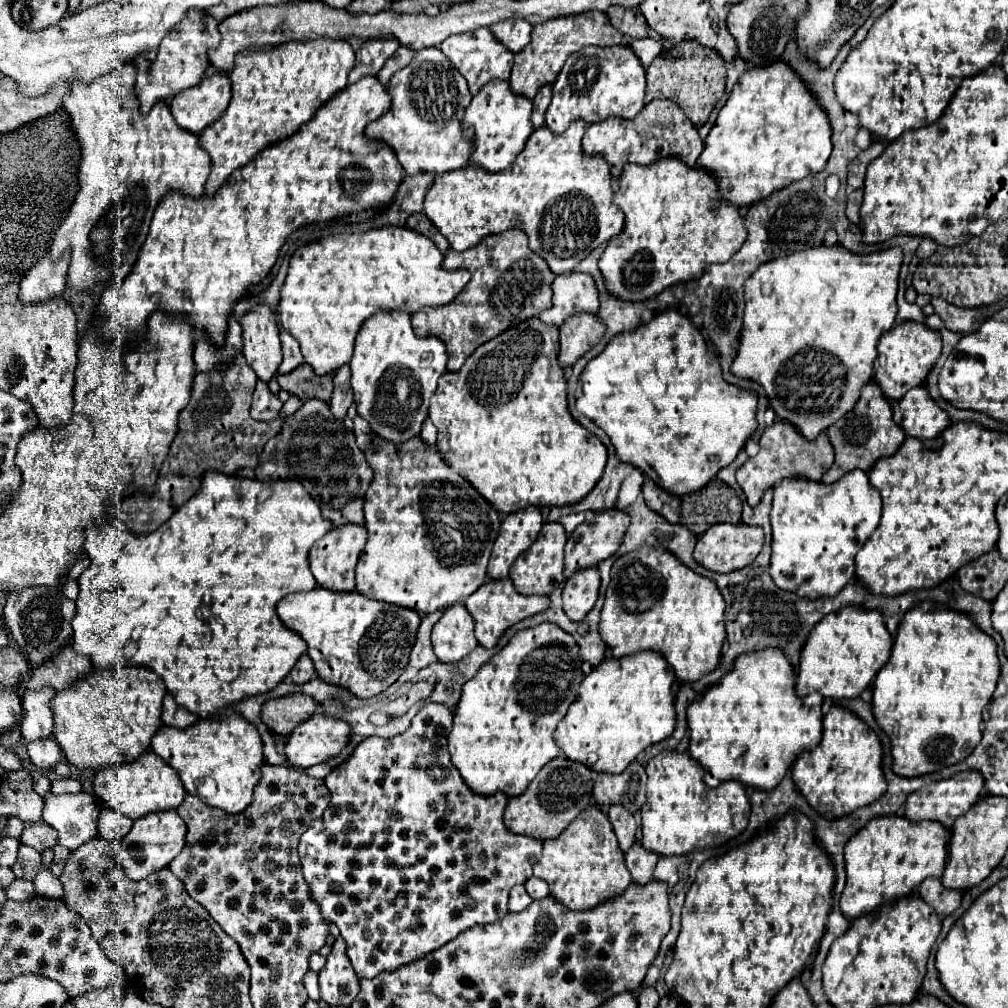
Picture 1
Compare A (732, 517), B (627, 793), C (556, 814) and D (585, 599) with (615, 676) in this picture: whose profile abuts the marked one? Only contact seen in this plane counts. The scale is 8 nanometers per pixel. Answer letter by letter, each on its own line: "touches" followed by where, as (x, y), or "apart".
A: apart
B: touches (620, 772)
C: touches (579, 762)
D: apart

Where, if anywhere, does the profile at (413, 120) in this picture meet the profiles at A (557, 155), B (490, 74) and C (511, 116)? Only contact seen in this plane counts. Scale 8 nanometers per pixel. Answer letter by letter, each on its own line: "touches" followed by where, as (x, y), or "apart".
A: touches (450, 170)
B: touches (456, 69)
C: touches (468, 130)

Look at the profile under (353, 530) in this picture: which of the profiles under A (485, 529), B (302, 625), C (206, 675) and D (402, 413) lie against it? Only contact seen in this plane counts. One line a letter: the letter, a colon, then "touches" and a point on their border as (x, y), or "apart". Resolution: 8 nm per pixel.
A: touches (360, 556)
B: touches (335, 591)
C: touches (308, 556)
D: apart

